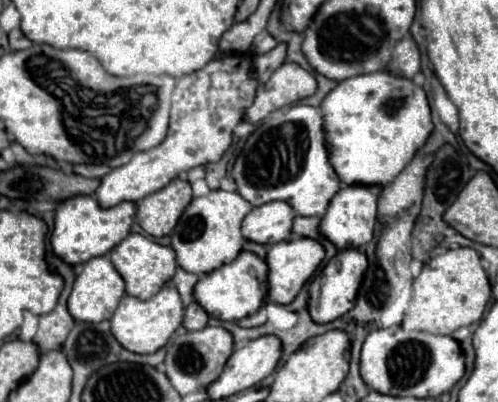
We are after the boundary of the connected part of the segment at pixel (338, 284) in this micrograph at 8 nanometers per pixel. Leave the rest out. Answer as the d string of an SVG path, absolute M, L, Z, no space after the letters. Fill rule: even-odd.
M347 248L347 250L339 250L335 254L335 258L331 258L327 262L319 276L315 277L309 283L308 287L308 311L315 322L331 322L339 316L343 316L345 312L349 312L355 306L355 298L357 298L357 290L361 284L361 278L367 270L367 256L365 252L357 250L357 248Z

